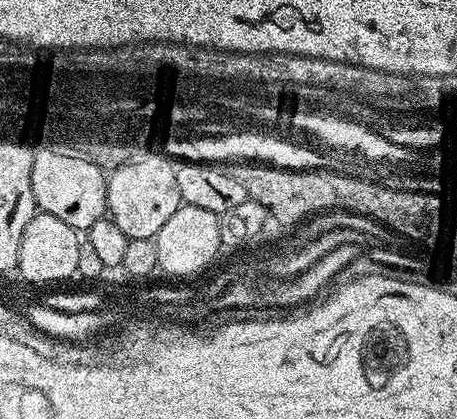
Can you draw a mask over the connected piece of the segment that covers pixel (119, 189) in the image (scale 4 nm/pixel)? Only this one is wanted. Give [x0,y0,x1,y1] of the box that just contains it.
[107,154,183,240]

